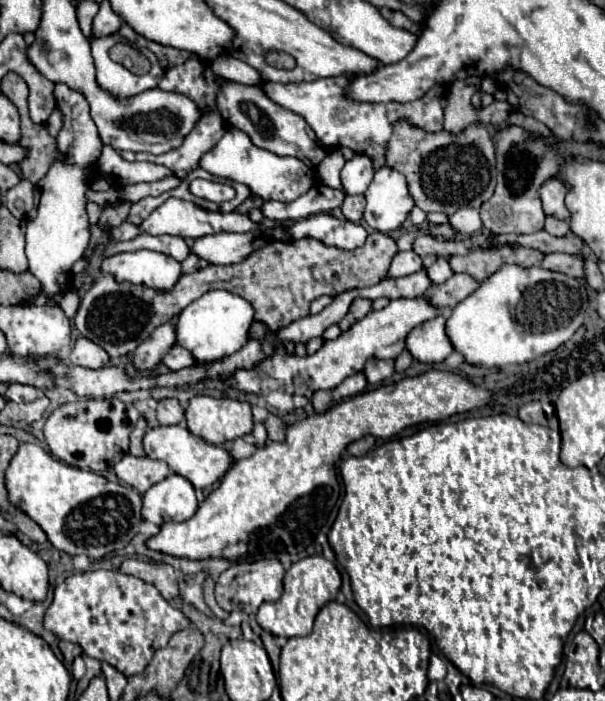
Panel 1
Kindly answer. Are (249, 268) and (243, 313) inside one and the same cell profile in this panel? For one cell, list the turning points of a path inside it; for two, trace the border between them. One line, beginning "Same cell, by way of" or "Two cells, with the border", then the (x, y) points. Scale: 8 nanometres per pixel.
Two cells, with the border (206, 294), (213, 290), (223, 289), (239, 295), (242, 299), (249, 301), (250, 305), (254, 308), (254, 322)

